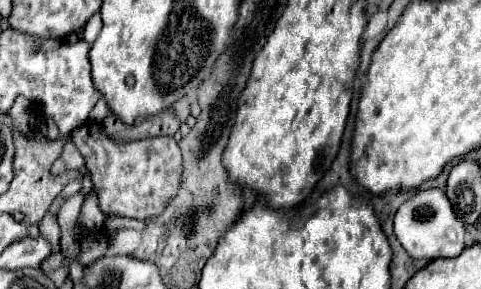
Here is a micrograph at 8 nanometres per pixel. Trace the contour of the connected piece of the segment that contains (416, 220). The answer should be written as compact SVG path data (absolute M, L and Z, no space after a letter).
M425 189L417 191L411 199L407 199L395 213L393 231L401 247L413 259L441 259L441 257L457 257L465 249L465 229L461 219L453 213L453 207L441 189Z

